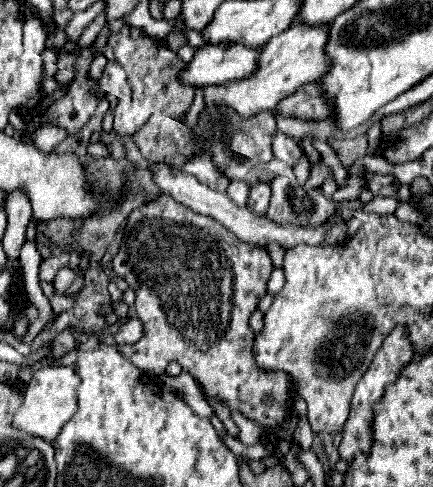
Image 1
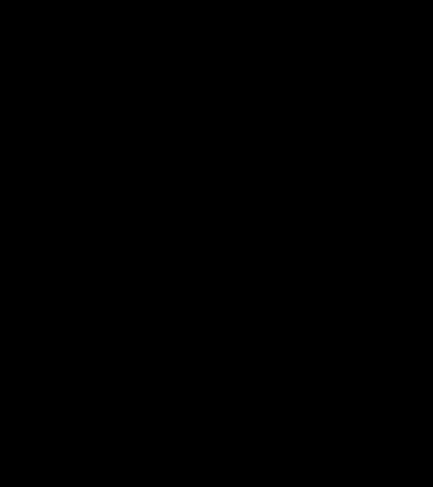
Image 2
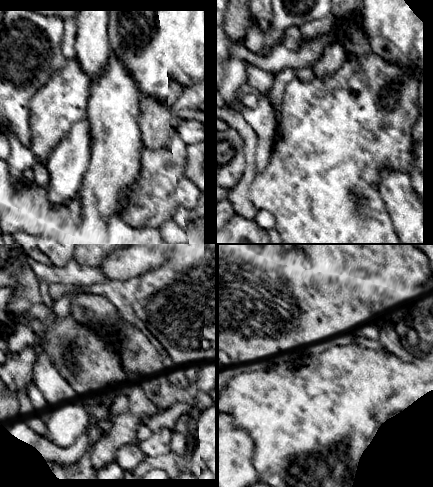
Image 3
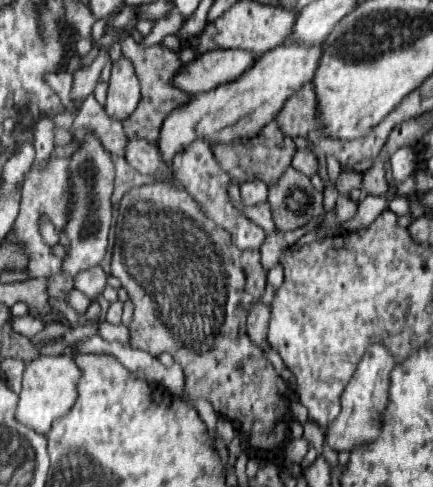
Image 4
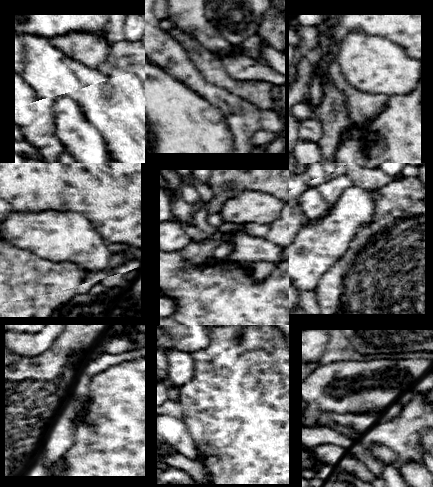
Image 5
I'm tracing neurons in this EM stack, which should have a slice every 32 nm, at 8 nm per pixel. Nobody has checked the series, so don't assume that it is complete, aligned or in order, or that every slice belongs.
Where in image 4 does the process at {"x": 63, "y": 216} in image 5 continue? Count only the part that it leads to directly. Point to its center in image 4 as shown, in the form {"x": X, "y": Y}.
{"x": 363, "y": 403}

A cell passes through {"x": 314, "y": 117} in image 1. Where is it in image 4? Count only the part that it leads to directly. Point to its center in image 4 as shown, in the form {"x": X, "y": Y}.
{"x": 299, "y": 117}

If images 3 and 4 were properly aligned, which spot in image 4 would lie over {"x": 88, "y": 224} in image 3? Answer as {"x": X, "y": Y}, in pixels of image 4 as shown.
{"x": 185, "y": 121}

